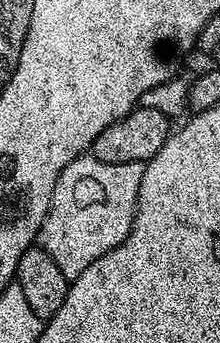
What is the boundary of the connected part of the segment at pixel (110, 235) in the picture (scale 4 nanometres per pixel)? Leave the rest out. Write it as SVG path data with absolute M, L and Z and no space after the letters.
M82 155L62 171L38 238L50 259L58 263L62 275L70 279L82 275L94 259L102 259L130 235L144 166L142 161L102 163L97 157Z

